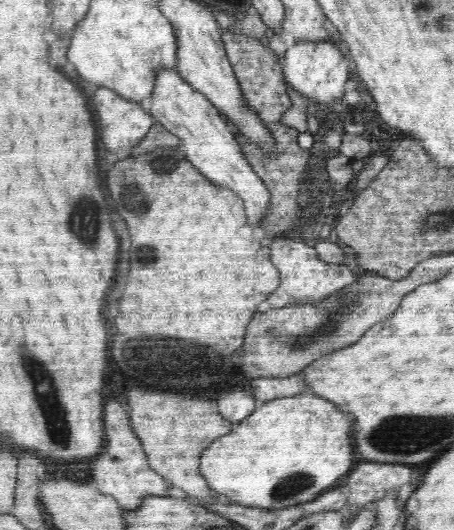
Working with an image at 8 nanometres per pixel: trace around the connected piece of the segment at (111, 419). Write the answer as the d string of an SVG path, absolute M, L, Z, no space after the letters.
M115 399L105 401L105 451L97 454L97 459L93 459L87 469L91 473L87 479L97 481L98 490L102 494L113 496L124 511L139 509L144 497L167 496L171 485L150 467L141 441L137 443L138 438L129 427L129 413L131 409L127 403L119 403Z

